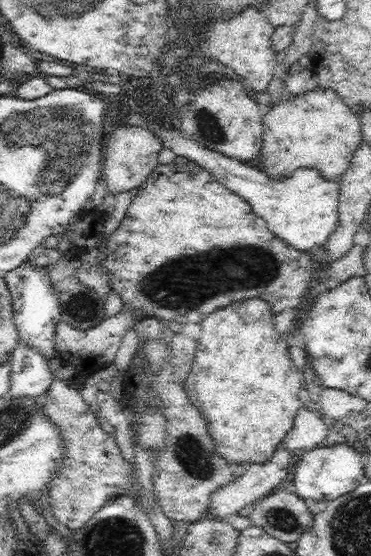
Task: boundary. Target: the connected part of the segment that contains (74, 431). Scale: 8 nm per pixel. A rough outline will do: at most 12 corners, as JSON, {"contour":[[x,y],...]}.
{"contour":[[54,378],[43,408],[63,429],[67,470],[48,492],[77,530],[108,500],[139,496],[79,389]]}

